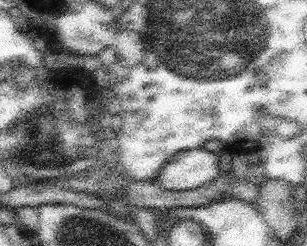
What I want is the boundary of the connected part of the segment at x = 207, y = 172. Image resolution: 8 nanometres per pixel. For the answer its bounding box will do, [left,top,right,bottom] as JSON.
[154,147,222,192]

